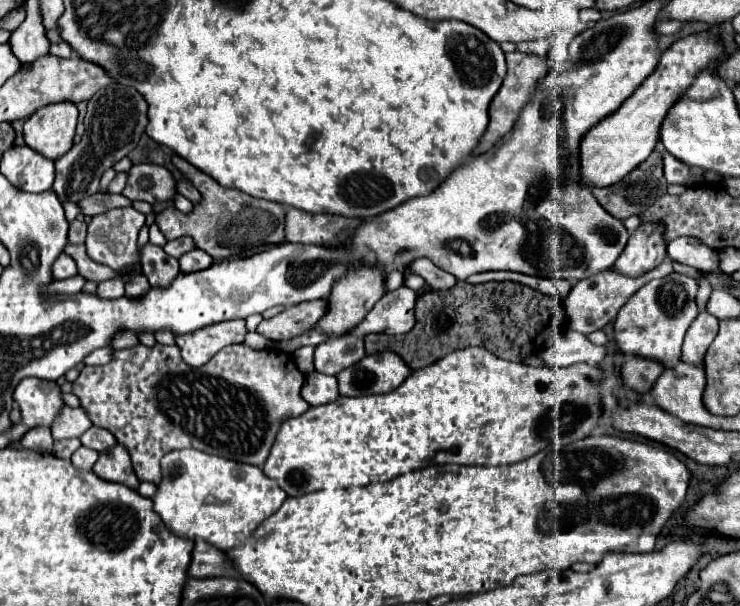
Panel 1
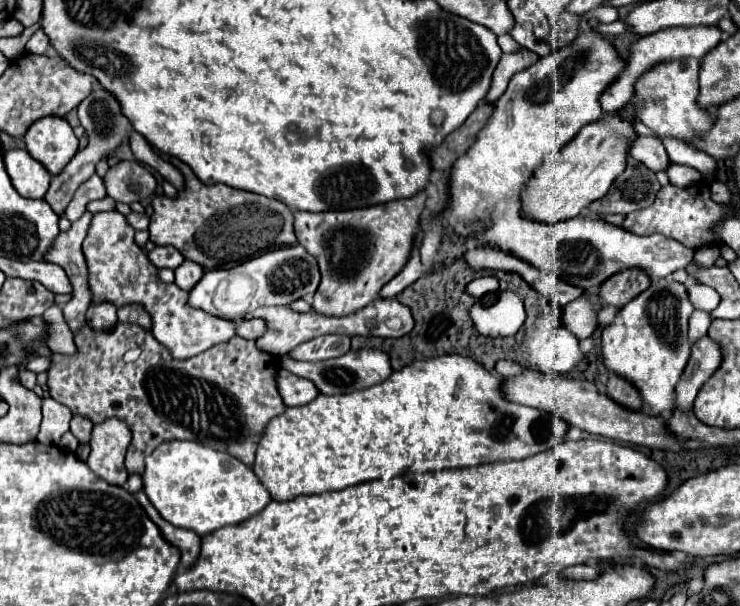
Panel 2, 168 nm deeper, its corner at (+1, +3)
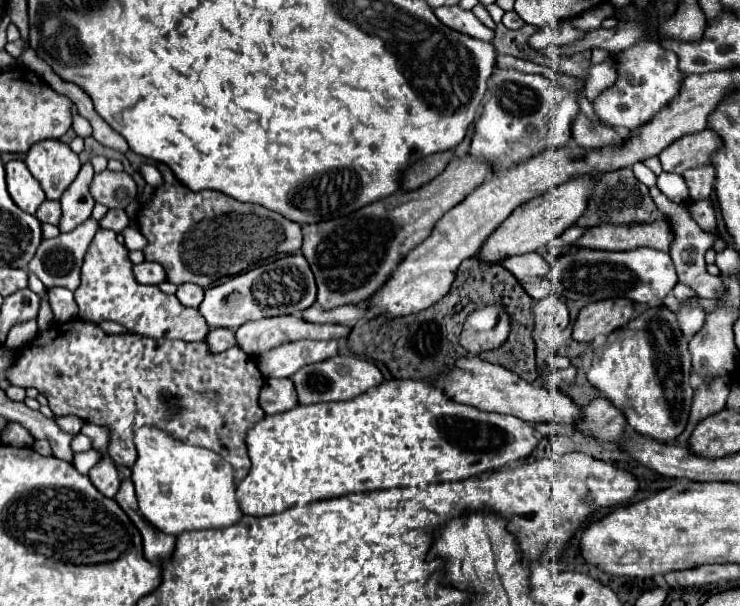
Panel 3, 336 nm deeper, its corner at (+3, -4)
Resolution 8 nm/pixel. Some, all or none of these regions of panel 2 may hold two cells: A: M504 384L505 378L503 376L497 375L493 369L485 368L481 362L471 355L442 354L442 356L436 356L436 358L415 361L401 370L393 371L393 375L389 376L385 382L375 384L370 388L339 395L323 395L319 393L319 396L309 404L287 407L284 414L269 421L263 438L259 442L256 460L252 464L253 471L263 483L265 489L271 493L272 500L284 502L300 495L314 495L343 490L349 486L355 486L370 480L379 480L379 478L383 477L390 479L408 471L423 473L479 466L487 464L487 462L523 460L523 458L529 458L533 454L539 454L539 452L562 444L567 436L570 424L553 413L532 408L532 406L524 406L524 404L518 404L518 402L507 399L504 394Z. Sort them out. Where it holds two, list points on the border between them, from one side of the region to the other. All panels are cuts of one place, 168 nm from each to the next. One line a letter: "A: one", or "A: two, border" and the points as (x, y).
A: one

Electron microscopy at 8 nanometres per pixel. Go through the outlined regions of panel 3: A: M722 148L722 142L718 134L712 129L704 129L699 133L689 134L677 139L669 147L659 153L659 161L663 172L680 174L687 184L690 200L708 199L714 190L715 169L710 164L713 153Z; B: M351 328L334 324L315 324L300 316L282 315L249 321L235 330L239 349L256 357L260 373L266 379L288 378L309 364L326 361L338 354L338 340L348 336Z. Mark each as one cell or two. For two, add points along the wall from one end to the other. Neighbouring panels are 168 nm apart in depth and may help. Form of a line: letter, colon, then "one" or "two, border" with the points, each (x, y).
A: two, border (709, 164), (700, 164), (679, 173)
B: two, border (337, 340), (334, 338), (292, 340), (263, 351), (256, 358)

